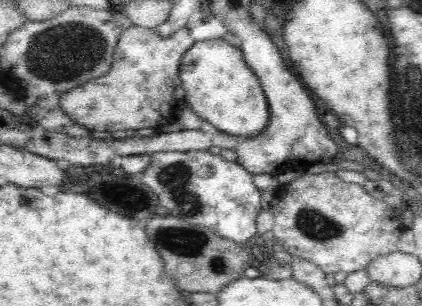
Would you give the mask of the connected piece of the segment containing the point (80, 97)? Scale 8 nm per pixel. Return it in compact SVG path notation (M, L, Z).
M134 26L124 30L117 42L115 61L108 74L77 86L63 94L59 106L82 126L97 132L116 132L132 128L157 128L174 121L176 99L174 91L182 87L180 63L188 49L194 46L191 26L184 26L176 34L162 38L153 29Z

